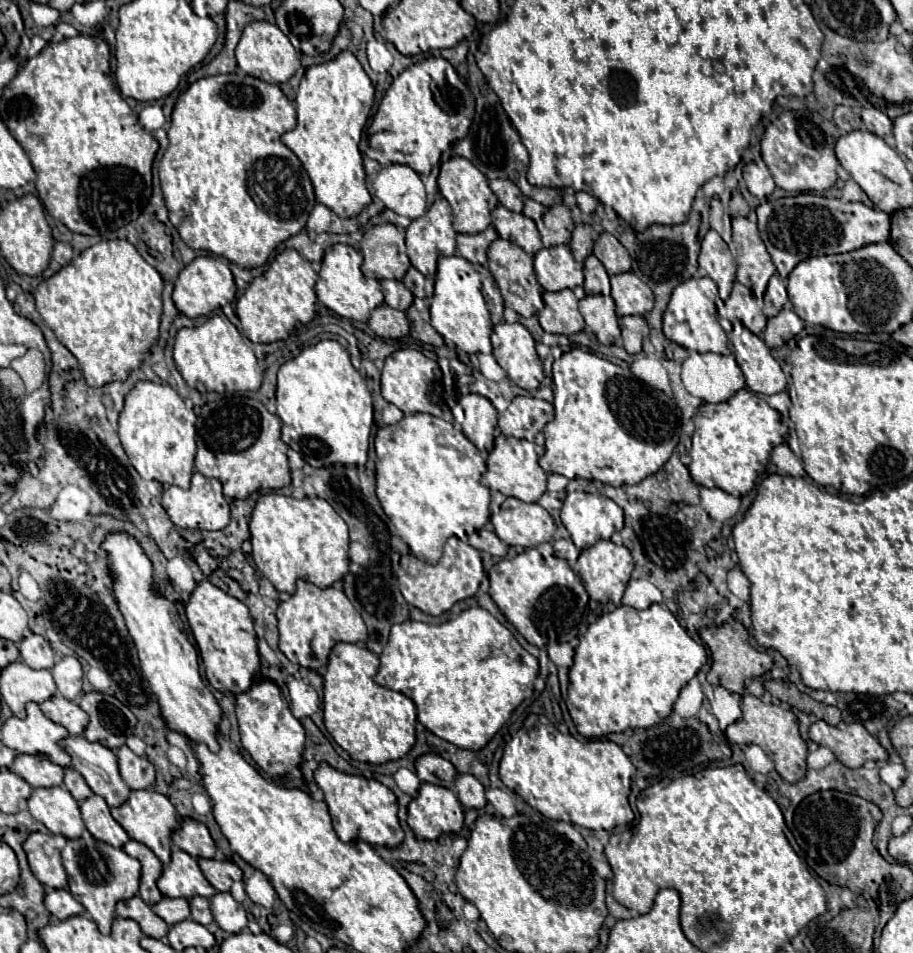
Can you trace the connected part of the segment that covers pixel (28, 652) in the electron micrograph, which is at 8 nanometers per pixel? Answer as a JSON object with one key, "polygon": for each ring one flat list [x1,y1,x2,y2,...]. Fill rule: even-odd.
{"polygon":[[25,634,25,638,17,646,21,652,21,660,31,668,51,668,55,664,55,652,49,640,39,634]]}

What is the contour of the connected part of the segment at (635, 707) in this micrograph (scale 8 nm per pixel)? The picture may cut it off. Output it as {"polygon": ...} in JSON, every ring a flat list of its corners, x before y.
{"polygon":[[651,604,647,610,619,606,613,612,593,622,575,648,575,664,569,670,567,710,575,728,585,738,601,738,611,732,629,728,651,728,673,712,673,704,681,688,707,662,707,652,697,644,677,622,677,618,661,604]]}

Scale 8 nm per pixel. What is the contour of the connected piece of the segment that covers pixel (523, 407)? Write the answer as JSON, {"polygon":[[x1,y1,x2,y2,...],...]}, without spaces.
{"polygon":[[517,396,499,416,499,428,505,436,535,440,537,432,541,432,553,416,553,404,533,396]]}

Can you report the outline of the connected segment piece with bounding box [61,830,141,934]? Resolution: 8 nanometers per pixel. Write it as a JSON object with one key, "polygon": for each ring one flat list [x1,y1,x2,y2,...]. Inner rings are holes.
{"polygon":[[87,830,79,838,67,840,65,848,61,850,61,856,69,876,69,890,73,898,85,906,99,932,109,934,117,900,133,898,139,890,141,864,137,862,137,858,129,858,123,848,113,848,107,842,95,840]]}

